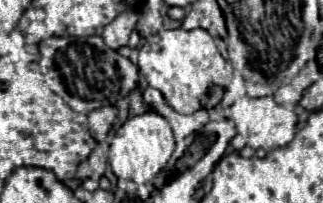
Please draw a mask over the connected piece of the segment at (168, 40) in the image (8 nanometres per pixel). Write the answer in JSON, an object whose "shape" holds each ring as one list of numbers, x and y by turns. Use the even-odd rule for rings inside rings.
{"shape":[[162,29,140,45,136,67,148,87,162,91,166,103,180,113,194,113,200,95,210,85,226,85,232,75,232,65,220,57,216,39,206,29]]}

